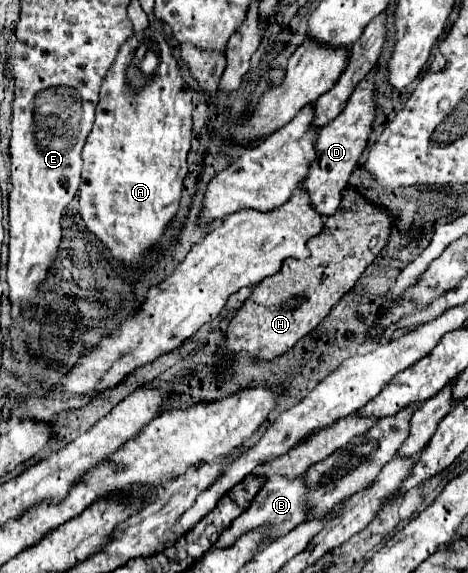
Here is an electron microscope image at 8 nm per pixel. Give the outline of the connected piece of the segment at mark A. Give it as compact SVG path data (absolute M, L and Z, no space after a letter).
M152 25L142 33L134 33L120 47L110 65L96 105L96 121L82 149L82 183L80 183L80 215L86 227L104 243L114 259L134 267L164 233L166 225L178 211L182 183L186 177L186 155L192 135L192 89L188 87L172 49Z

